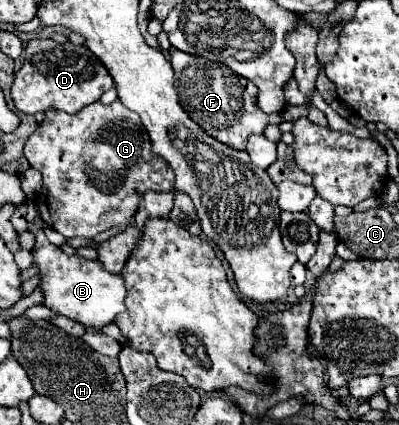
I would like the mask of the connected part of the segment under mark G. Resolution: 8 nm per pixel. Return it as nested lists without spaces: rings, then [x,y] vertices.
[[[119,99],[111,105],[91,103],[79,113],[47,111],[37,131],[25,143],[25,157],[29,165],[43,175],[43,189],[35,201],[41,219],[65,237],[87,237],[103,233],[109,227],[129,223],[137,213],[137,203],[145,191],[171,191],[175,175],[161,159],[151,151],[149,135],[141,125],[139,115],[129,111]]]

